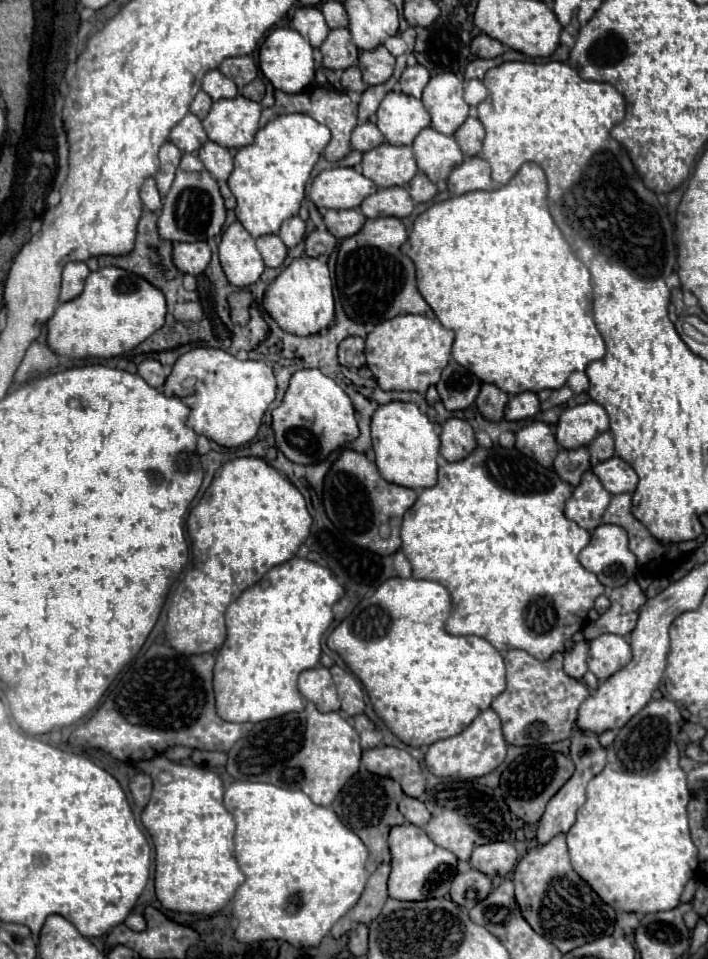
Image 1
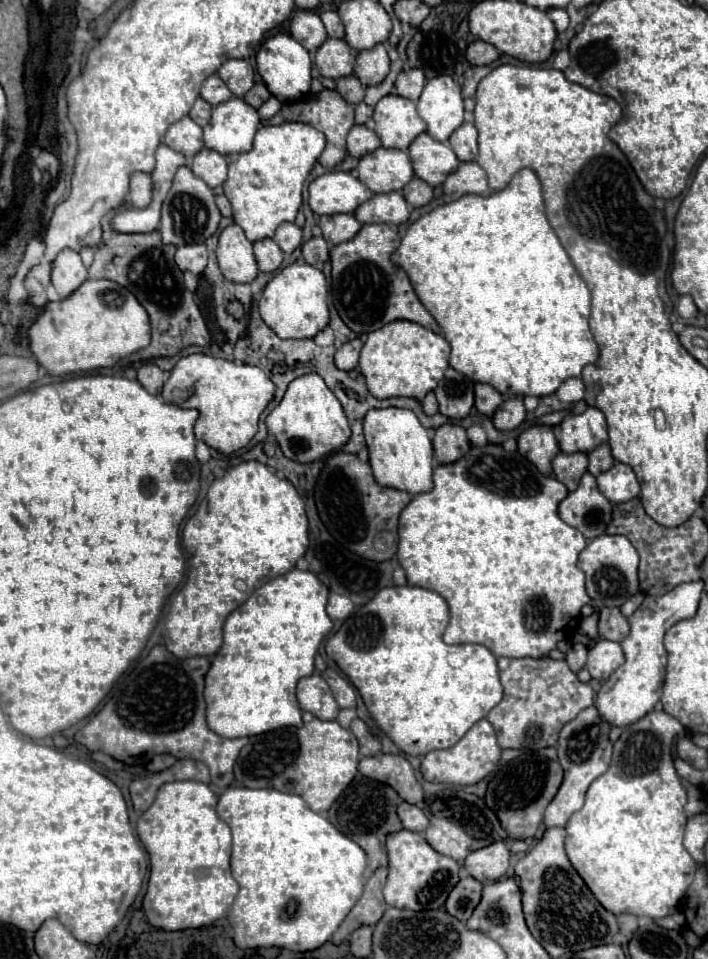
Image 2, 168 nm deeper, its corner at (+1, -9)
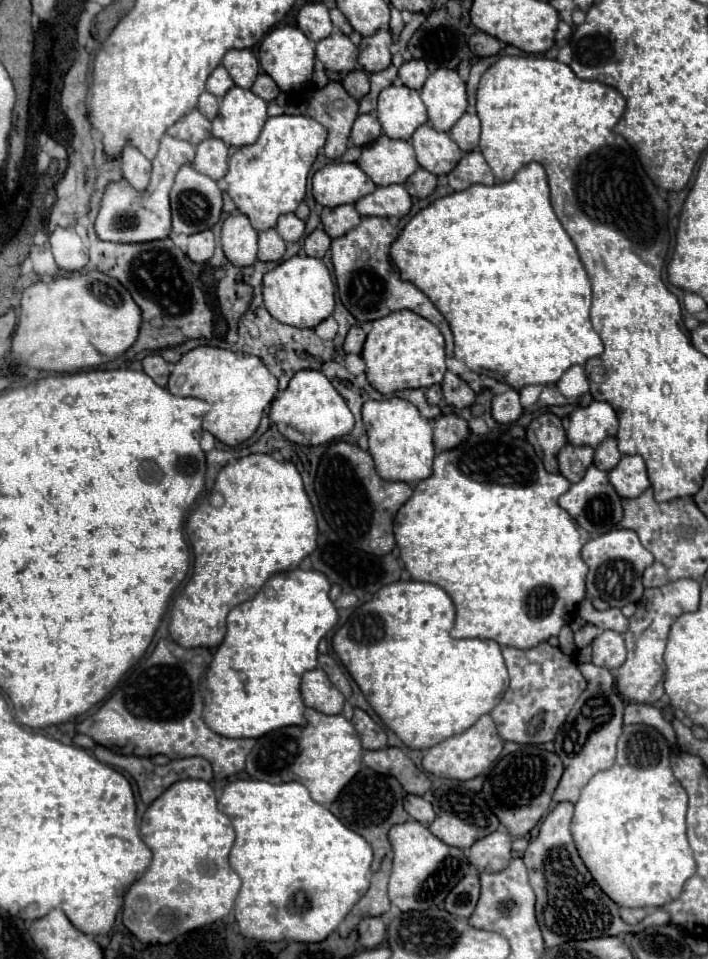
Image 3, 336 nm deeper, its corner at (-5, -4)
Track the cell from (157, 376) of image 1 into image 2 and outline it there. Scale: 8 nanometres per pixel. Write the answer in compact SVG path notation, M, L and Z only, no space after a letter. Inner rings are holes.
M143 364L137 370L137 380L141 386L145 386L145 390L149 390L149 394L159 394L163 388L163 370L159 370L155 364Z

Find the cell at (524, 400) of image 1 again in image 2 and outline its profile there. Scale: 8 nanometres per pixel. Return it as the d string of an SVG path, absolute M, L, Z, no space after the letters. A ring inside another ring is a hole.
M511 398L507 402L503 402L495 416L493 416L493 424L497 430L515 430L527 416L527 410L523 406L521 398Z

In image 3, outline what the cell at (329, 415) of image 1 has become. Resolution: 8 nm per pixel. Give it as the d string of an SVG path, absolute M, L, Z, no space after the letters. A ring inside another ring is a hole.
M297 371L287 389L271 403L269 419L277 425L283 437L307 447L331 443L353 429L353 413L321 371Z

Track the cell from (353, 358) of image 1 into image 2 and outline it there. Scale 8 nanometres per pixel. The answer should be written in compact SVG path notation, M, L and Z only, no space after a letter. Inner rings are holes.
M359 338L345 342L345 344L335 352L335 366L337 366L339 370L345 370L345 372L355 370L355 368L357 368L357 362L359 362L361 346L363 346L363 342L361 342Z

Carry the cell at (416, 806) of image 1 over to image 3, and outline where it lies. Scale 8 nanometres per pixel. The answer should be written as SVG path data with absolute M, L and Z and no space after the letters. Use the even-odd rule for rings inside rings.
M405 795L403 805L405 805L405 811L411 815L411 819L415 819L419 823L429 825L435 819L435 811L433 811L431 803L427 803L419 795Z

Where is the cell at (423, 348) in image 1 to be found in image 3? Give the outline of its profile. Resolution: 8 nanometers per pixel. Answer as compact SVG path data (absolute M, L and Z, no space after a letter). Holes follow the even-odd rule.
M401 309L381 317L379 321L373 321L361 357L367 367L367 381L383 395L393 395L401 389L427 389L435 383L441 383L447 371L445 341L441 331L431 321L411 313L409 309Z

